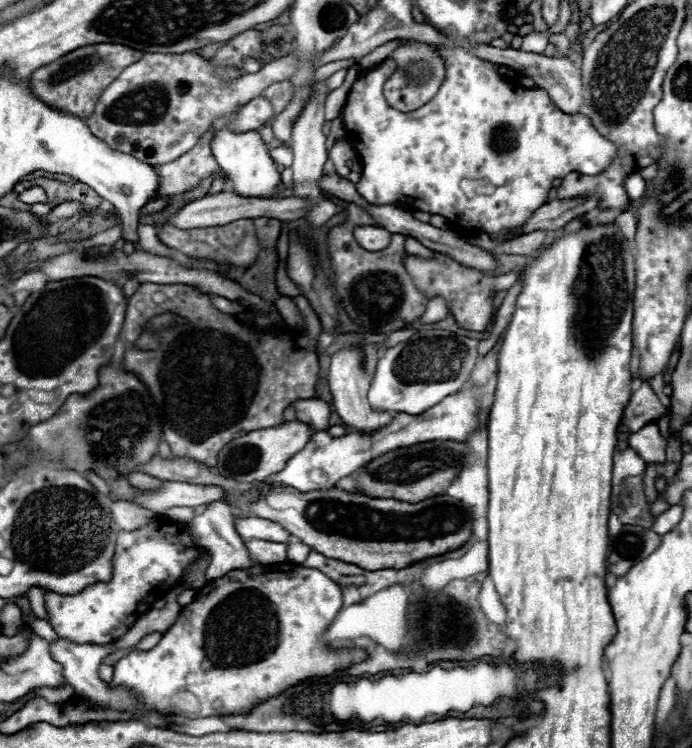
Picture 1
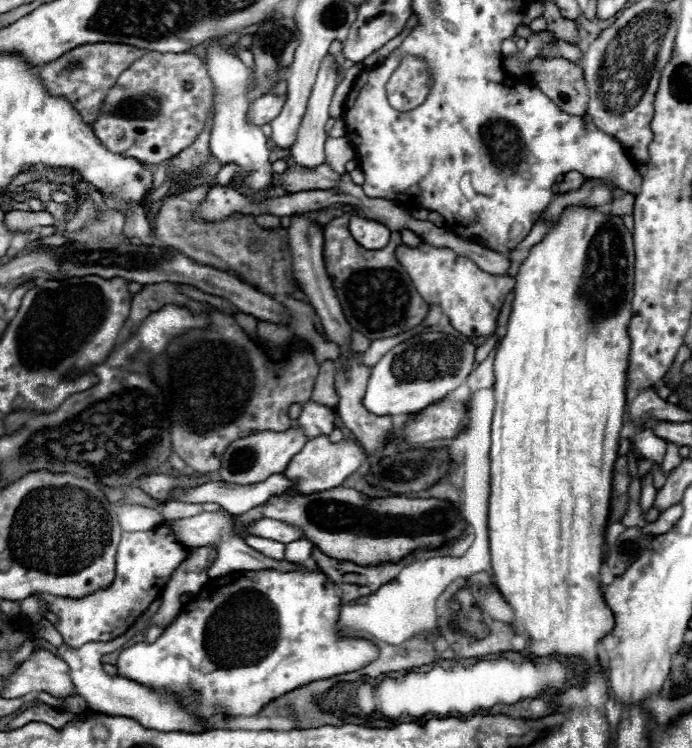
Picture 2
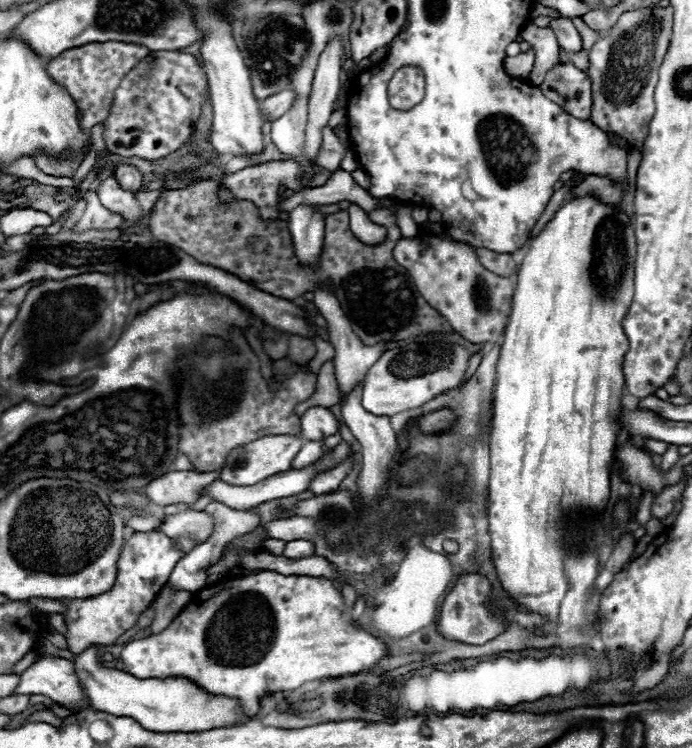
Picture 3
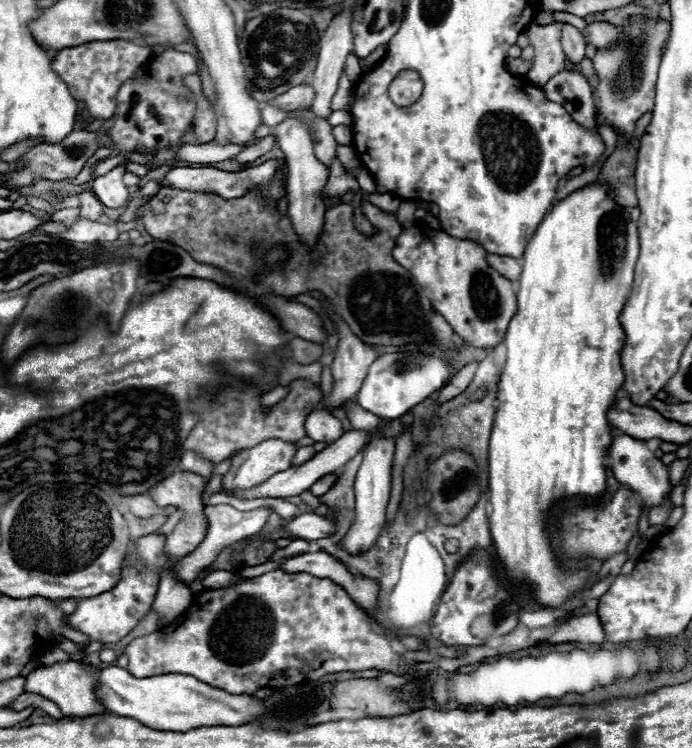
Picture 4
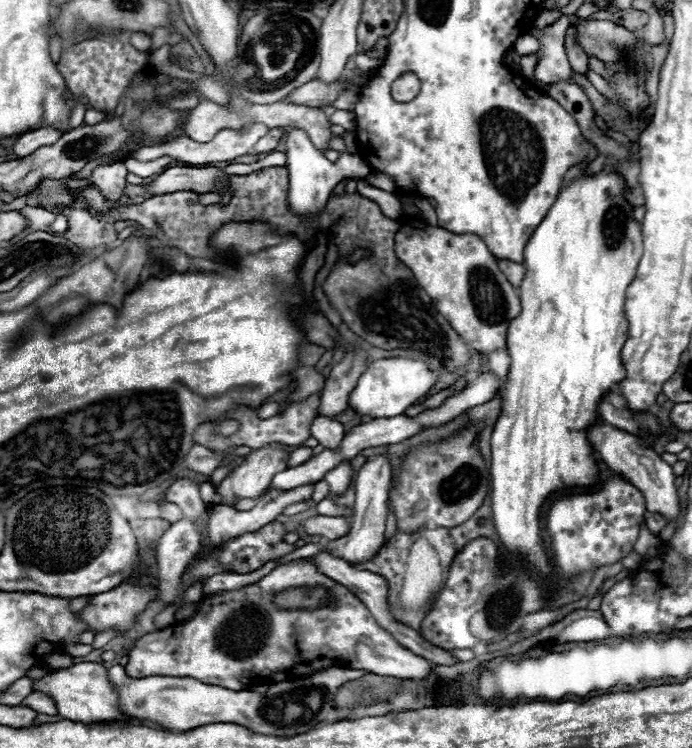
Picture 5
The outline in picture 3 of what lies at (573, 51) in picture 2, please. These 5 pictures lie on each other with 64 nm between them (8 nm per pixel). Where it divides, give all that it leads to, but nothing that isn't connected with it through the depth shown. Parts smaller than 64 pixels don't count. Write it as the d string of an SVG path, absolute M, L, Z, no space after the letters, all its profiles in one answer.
M582 50L582 52L564 52L568 56L568 60L576 66L576 68L582 68L584 72L588 70L588 52Z

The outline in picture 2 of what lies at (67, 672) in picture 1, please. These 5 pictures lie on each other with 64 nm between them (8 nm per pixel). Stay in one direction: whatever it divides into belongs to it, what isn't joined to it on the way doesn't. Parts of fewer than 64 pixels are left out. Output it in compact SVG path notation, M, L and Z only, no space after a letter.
M132 628L112 642L88 642L80 648L70 648L66 644L58 646L58 658L66 660L66 664L68 664L70 678L72 678L72 684L76 688L76 694L82 696L88 702L88 706L96 712L106 712L110 716L134 718L144 728L150 728L150 730L160 730L160 732L196 732L196 730L200 730L204 720L190 716L188 710L178 706L174 696L156 694L142 684L136 684L128 678L118 678L118 676L112 678L102 670L102 656L110 654L112 650L116 650L120 646L124 646L130 636L132 636Z

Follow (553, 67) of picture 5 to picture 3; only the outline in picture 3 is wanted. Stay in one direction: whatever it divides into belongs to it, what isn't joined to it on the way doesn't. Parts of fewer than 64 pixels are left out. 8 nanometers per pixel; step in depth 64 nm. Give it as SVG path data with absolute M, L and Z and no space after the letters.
M526 24L520 30L520 36L526 42L530 42L536 50L536 62L534 62L534 68L528 76L528 82L534 86L540 86L544 80L544 74L560 60L558 58L560 46L558 46L556 34L550 28L538 28L534 24Z

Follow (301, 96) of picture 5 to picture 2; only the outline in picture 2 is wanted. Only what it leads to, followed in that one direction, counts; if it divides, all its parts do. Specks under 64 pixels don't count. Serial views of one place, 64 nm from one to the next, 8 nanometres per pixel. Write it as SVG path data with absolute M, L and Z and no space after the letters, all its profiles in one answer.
M264 94L264 96L254 100L246 118L250 120L250 124L258 124L258 126L268 124L280 114L284 102L286 102L286 98L276 98L272 94Z

